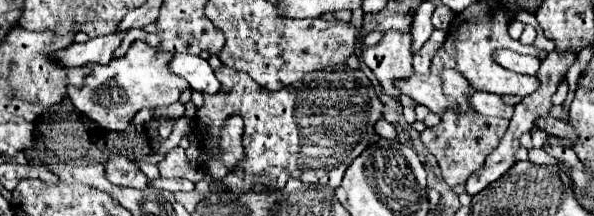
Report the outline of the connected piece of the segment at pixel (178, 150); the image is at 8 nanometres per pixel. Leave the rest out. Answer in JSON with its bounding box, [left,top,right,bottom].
[158,147,204,181]

